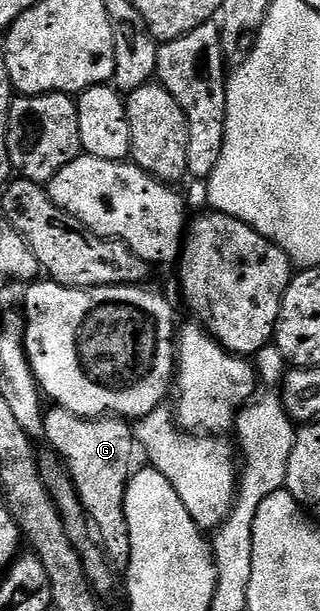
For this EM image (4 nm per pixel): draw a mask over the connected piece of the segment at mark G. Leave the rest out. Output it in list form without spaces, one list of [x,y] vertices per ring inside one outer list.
[[[56,404],[50,405],[44,411],[44,422],[44,441],[47,440],[53,445],[50,446],[52,453],[69,467],[79,500],[89,513],[89,519],[97,527],[97,536],[105,548],[106,556],[114,567],[128,567],[131,532],[127,528],[125,515],[125,489],[134,469],[134,427],[124,418],[84,418],[75,412],[67,412],[67,408]]]

